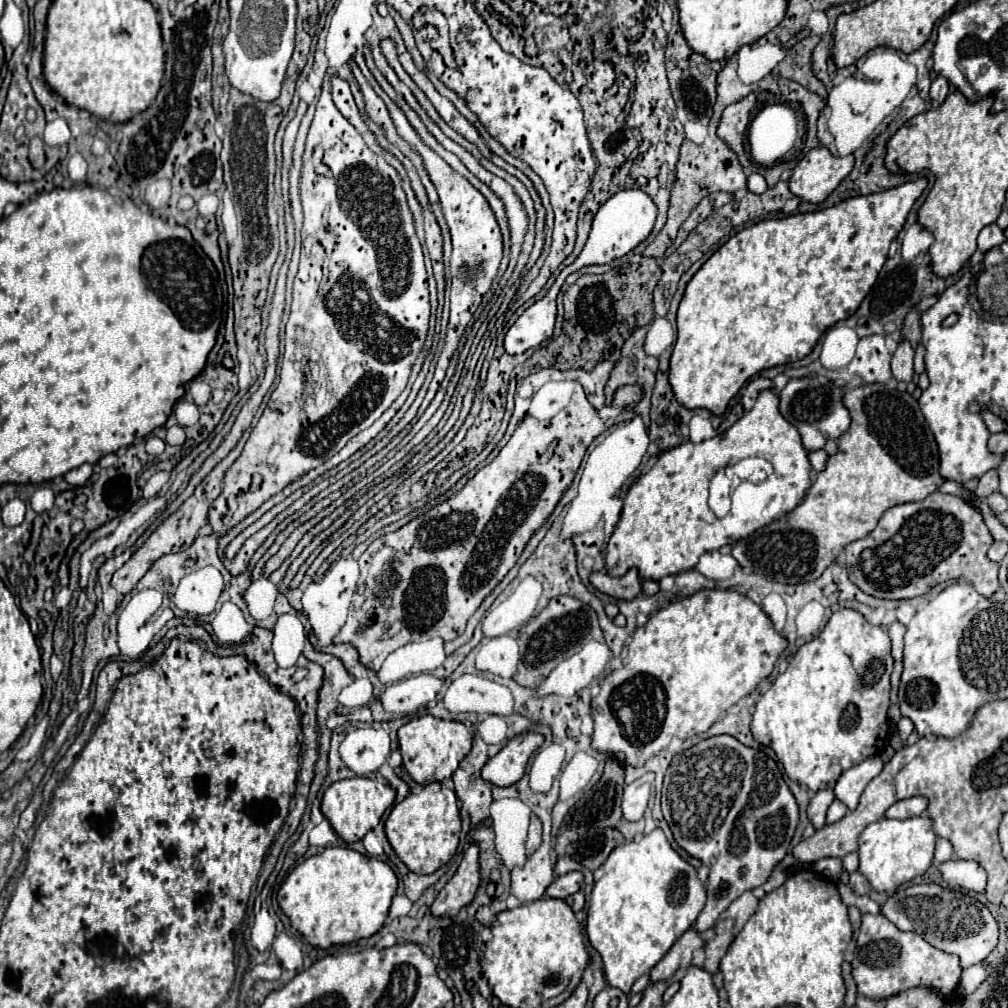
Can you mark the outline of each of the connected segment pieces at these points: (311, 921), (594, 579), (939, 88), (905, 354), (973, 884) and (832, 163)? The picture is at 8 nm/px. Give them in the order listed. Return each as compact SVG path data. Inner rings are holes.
M331 846L301 862L287 876L277 892L277 902L291 920L291 926L299 930L311 946L329 948L373 936L385 924L395 890L397 876L385 862L363 856L351 848Z
M629 568L627 574L613 578L603 572L591 572L589 582L599 590L613 598L621 600L633 600L637 594L641 594L641 578L637 574L637 568Z
M937 76L937 78L933 80L933 84L931 84L931 98L937 100L937 102L941 104L941 102L945 100L947 92L949 92L949 84L947 84L947 80L945 80L943 76Z
M907 340L899 342L899 348L895 350L893 360L891 360L891 370L897 380L911 382L911 378L913 378L913 348Z
M953 858L953 860L937 864L937 868L939 868L943 880L953 888L967 888L973 892L985 892L987 874L977 862Z
M817 146L795 166L789 188L801 200L819 204L849 176L853 162L853 154L837 158L825 146Z

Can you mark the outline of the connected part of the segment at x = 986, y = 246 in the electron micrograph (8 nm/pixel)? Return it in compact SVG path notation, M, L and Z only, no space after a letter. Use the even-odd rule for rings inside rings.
M989 224L985 226L981 232L979 232L979 238L977 238L977 248L981 252L981 258L985 252L989 252L991 248L995 246L1001 246L1005 242L1005 236L1003 236L1003 230L997 226L997 224Z

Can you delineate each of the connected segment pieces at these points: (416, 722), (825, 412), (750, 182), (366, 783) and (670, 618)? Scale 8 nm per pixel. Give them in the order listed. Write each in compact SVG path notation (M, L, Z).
M419 716L399 728L399 748L403 754L403 768L417 784L443 782L451 778L459 762L469 754L473 744L473 732L455 720L441 720L435 716Z
M793 378L779 392L779 412L789 424L793 424L799 430L803 448L811 452L823 448L827 438L837 440L849 428L851 418L847 416L847 410L843 408L841 400L843 400L843 388L833 382L827 380L817 382L815 378Z
M751 174L749 178L747 178L747 188L753 192L753 194L763 194L765 190L767 190L767 182L765 182L765 178L761 176L761 174Z
M355 776L355 778L345 778L345 780L337 780L335 784L331 784L325 792L323 792L323 800L321 800L321 812L323 816L331 822L333 830L347 842L353 844L357 840L361 840L369 830L373 830L383 812L395 802L395 790L387 784L381 782L377 778L363 778L363 776Z
M717 588L715 590L697 590L691 596L685 596L685 598L679 598L679 600L671 600L665 608L653 612L645 626L635 630L635 634L631 638L631 644L629 644L629 652L623 658L623 668L613 670L609 676L605 676L605 680L601 682L601 692L591 700L593 720L595 720L593 748L597 752L603 752L603 754L619 758L619 762L625 764L625 766L643 766L651 756L655 756L657 752L667 748L675 734L677 734L677 738L691 738L695 734L701 734L701 732L709 730L711 724L715 724L719 720L719 716L729 706L737 704L743 696L753 692L757 688L757 684L773 672L773 666L775 666L777 658L781 656L781 652L785 650L785 646L787 646L787 640L775 630L771 618L763 612L763 608L759 604L755 604L751 598L747 598L745 594L737 592L735 588L729 588L729 590L717 590Z

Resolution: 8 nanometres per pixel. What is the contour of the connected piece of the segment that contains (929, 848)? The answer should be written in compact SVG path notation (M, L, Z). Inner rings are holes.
M915 816L907 820L881 818L869 824L859 836L859 872L869 880L877 892L893 892L915 876L923 876L933 862L935 832L929 816Z

